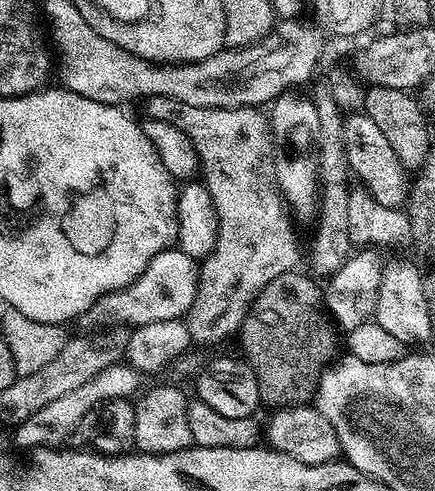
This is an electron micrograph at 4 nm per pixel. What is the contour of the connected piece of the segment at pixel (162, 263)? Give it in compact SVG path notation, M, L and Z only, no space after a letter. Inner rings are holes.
M179 247L167 248L158 254L142 270L142 274L128 288L121 292L107 292L86 313L86 320L97 324L97 329L113 329L115 326L139 326L158 322L159 320L178 320L187 317L190 306L194 302L194 294L198 290L200 269L197 261L180 251Z

